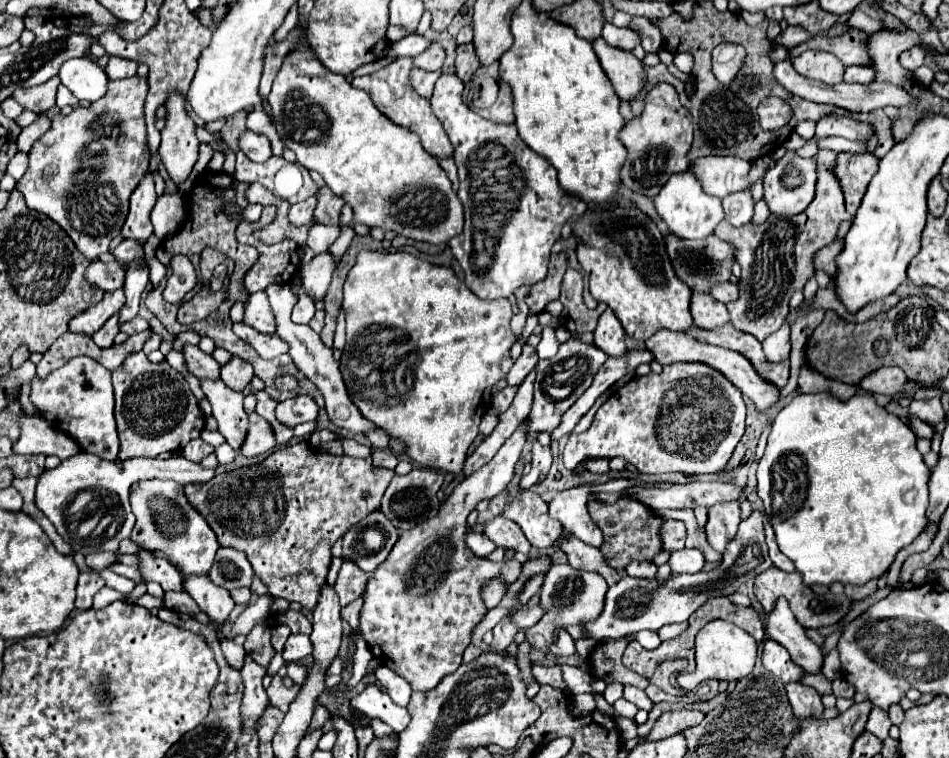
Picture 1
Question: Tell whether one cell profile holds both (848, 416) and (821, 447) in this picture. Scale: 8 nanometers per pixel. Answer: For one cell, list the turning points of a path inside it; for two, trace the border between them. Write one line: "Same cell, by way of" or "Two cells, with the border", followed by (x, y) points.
Same cell, by way of (830, 429)

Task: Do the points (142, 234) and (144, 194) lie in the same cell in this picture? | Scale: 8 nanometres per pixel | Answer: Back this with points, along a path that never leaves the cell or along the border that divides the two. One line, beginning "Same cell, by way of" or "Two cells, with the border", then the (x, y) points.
Same cell, by way of (141, 216)

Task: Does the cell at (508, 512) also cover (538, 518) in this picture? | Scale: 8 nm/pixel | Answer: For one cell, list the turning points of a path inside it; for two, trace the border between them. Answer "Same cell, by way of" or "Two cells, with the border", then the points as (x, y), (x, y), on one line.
Same cell, by way of (532, 524)

